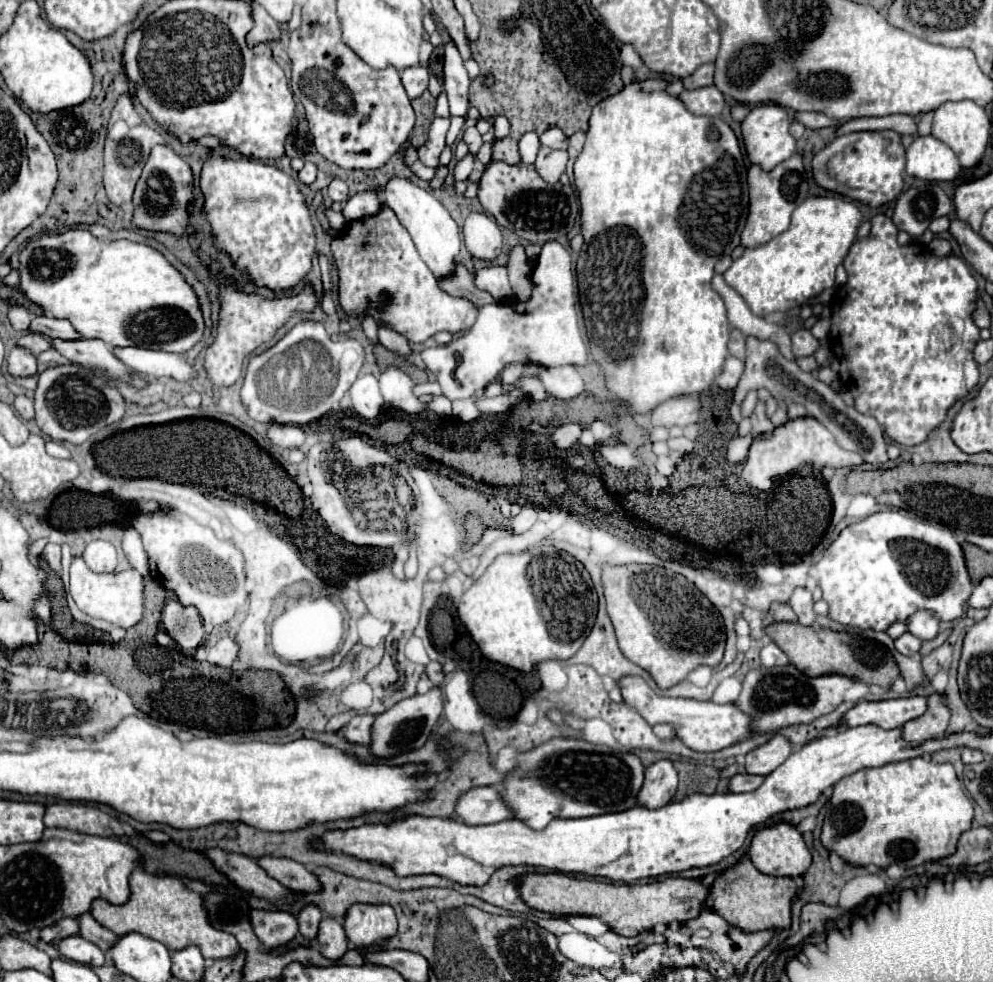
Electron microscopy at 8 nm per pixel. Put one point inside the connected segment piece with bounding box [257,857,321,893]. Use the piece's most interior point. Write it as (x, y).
(294, 875)

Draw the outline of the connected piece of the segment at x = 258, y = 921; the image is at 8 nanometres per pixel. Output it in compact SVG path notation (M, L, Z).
M253 909L249 913L249 923L265 949L277 949L277 947L287 945L289 941L295 939L299 931L297 919L285 911Z

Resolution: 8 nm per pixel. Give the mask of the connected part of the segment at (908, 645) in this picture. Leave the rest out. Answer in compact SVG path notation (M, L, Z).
M905 633L903 637L899 637L899 639L895 641L895 647L897 647L899 653L913 657L913 655L919 653L919 649L921 649L921 641L919 641L917 637L913 637L911 633Z

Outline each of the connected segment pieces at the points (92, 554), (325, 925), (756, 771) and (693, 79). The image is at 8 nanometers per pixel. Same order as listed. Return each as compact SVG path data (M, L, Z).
M95 541L85 549L85 563L93 567L95 573L113 573L117 567L117 551L107 541Z
M323 919L321 925L319 925L319 951L337 961L345 955L345 951L349 949L349 943L347 943L347 935L345 935L345 929L339 921L335 919Z
M775 735L769 743L757 747L755 751L747 753L745 769L749 775L769 775L775 771L791 753L791 743L783 735Z
M713 63L701 65L693 75L683 79L685 89L699 89L699 87L707 87L707 85L713 85Z

